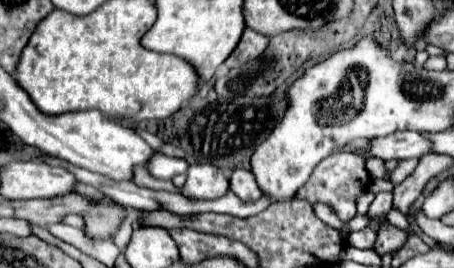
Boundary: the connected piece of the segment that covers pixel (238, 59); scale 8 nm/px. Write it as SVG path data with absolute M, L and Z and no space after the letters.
M245 28L237 48L231 52L231 56L225 60L225 66L227 68L241 68L243 64L247 64L249 60L257 58L263 54L263 50L267 48L269 44L269 38L263 36L263 34L257 34L253 32L251 28Z

